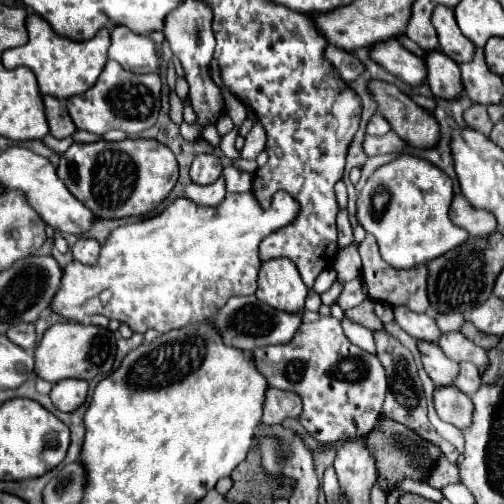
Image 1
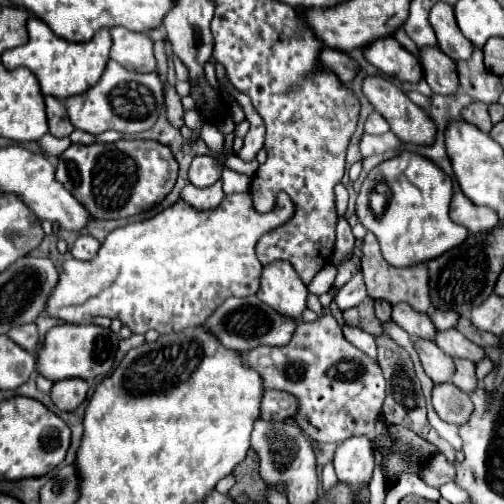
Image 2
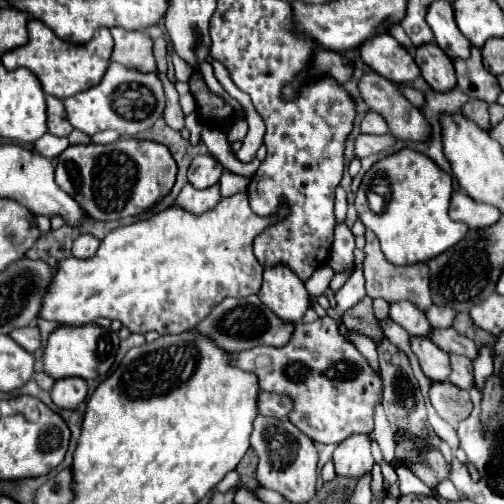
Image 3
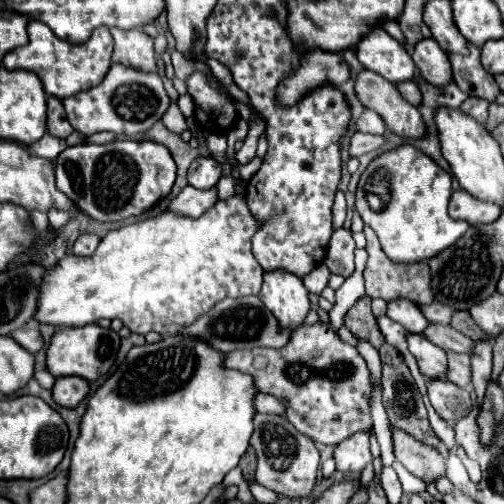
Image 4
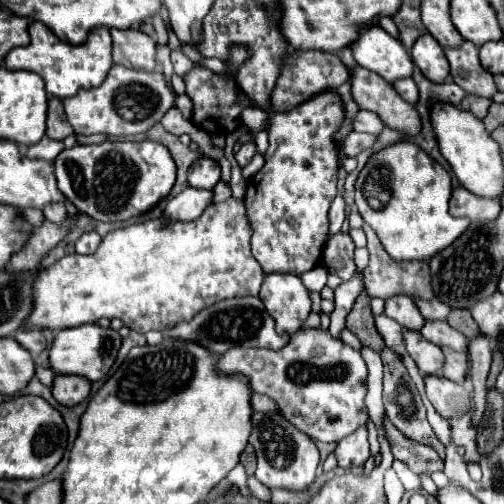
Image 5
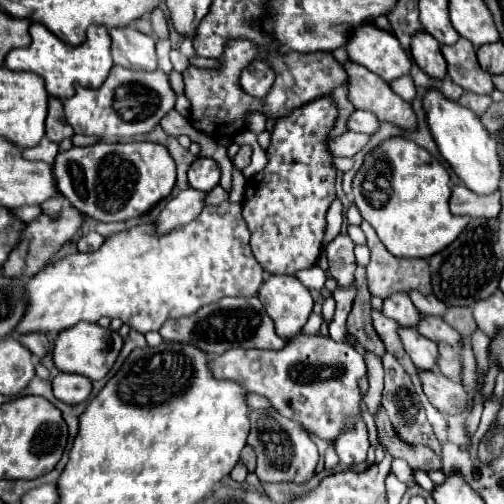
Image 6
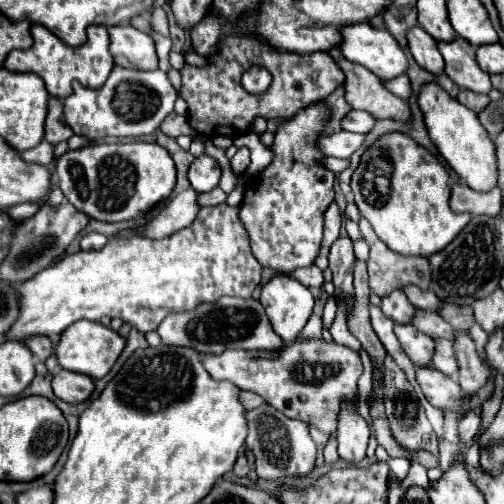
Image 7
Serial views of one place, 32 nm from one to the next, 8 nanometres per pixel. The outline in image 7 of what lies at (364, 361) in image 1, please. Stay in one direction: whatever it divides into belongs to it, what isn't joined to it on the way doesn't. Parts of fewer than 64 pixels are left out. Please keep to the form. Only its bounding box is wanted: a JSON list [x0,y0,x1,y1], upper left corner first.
[202,340,362,436]

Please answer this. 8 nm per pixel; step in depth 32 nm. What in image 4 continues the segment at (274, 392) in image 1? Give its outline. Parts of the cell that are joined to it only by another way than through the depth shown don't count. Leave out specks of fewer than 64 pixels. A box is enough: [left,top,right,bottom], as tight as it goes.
[254,394,284,416]

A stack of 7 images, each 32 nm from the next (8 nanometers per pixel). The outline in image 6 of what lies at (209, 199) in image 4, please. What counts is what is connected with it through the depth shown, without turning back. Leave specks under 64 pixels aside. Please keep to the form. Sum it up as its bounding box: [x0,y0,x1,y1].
[154,188,206,234]

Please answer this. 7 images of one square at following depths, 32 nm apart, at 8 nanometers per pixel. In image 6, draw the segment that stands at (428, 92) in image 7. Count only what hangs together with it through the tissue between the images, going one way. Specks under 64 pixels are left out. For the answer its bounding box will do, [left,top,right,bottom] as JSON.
[422,88,500,194]

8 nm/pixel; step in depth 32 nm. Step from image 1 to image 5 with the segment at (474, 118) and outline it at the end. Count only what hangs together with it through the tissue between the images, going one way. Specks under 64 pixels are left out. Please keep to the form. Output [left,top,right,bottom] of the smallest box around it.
[460,94,492,118]

